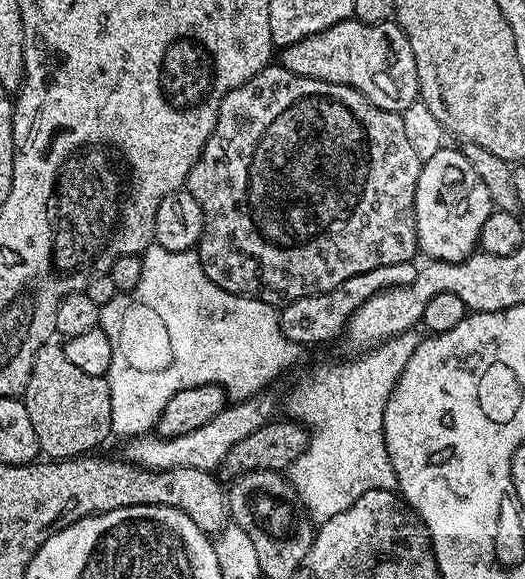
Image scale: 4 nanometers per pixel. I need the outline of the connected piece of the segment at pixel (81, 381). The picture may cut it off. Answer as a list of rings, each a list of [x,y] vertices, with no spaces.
[[[57,342],[45,343],[36,353],[30,380],[24,392],[28,417],[36,429],[38,450],[47,460],[85,456],[98,447],[112,432],[112,397],[110,386],[101,375],[84,373],[68,357]]]

